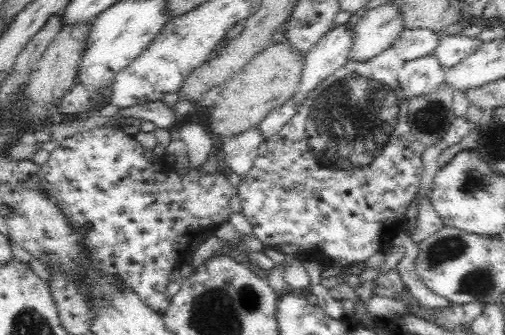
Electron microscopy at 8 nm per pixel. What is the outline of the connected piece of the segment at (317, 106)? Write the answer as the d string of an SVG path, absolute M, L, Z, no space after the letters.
M392 47L384 50L382 54L378 54L376 58L368 60L366 64L347 61L344 67L336 70L334 74L325 78L314 90L309 92L304 104L276 135L267 138L267 152L255 160L254 166L248 171L247 175L244 175L237 188L237 195L239 195L242 205L242 214L252 225L255 237L262 241L265 246L294 244L294 246L301 249L304 256L306 256L306 252L307 254L320 252L322 256L326 256L327 260L332 260L334 264L348 267L356 262L364 263L376 252L385 253L387 251L393 238L403 230L406 224L405 214L417 198L423 175L421 156L425 146L411 135L409 124L407 128L406 126L400 126L404 120L398 120L398 126L396 126L398 105L400 103L404 104L406 101L404 93L400 91L398 81L396 81L396 74L404 64L403 59Z

